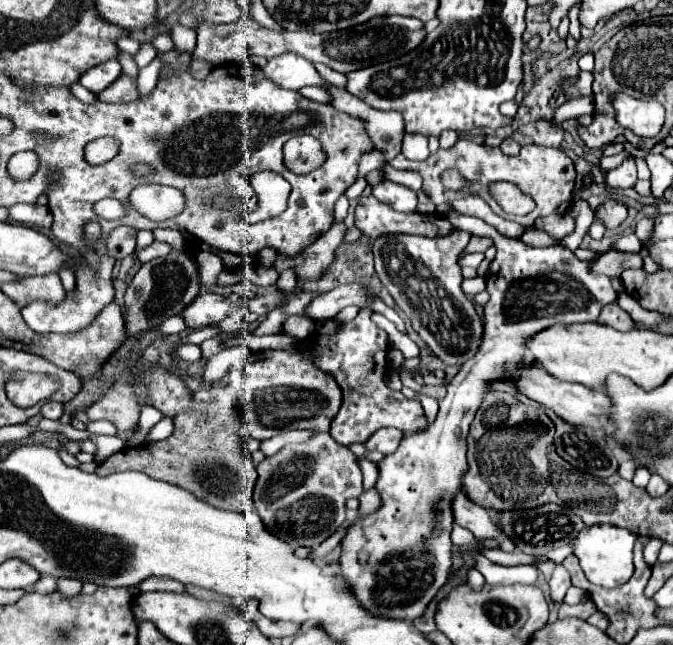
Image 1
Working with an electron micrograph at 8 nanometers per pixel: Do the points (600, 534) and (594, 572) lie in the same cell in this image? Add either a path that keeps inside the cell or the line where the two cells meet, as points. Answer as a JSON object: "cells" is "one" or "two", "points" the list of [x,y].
{"cells":"one","points":[[594,562],[599,572]]}

